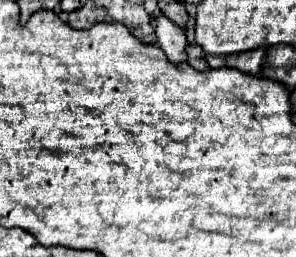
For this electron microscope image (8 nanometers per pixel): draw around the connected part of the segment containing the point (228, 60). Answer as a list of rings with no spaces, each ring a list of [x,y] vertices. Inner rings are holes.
[[[250,50],[244,54],[230,54],[230,56],[210,56],[206,54],[206,60],[210,64],[210,68],[236,68],[244,74],[252,74],[258,76],[258,64],[262,64],[262,52],[260,50]]]

